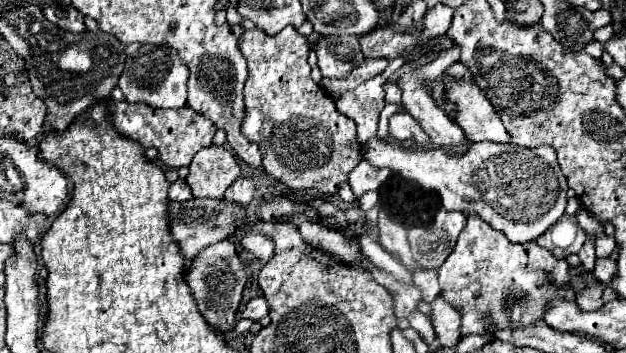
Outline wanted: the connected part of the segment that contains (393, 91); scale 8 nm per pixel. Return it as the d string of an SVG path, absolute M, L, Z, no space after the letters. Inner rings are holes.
M387 82L384 85L384 90L386 103L395 103L399 105L398 112L405 112L405 109L403 109L403 105L401 105L401 91L399 91L399 87L397 87L397 84Z

